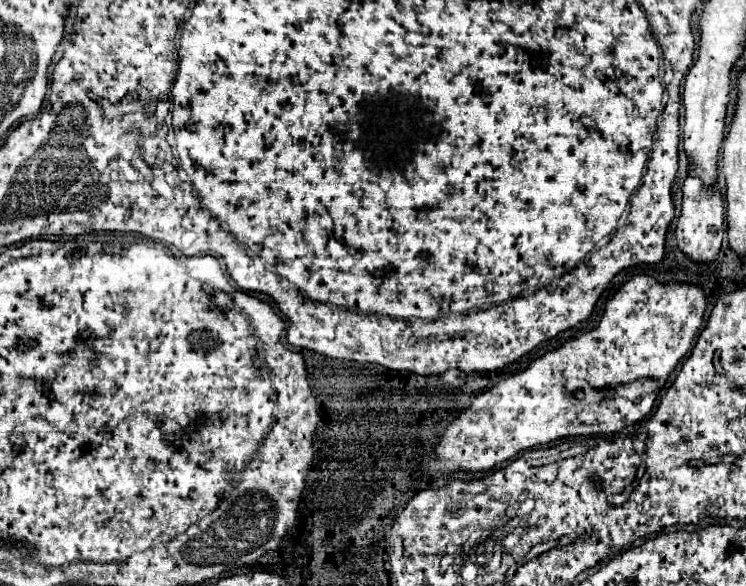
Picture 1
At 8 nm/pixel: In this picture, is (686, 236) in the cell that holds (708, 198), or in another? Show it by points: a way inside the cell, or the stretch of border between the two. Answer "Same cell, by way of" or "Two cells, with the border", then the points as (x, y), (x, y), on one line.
Same cell, by way of (695, 217)

